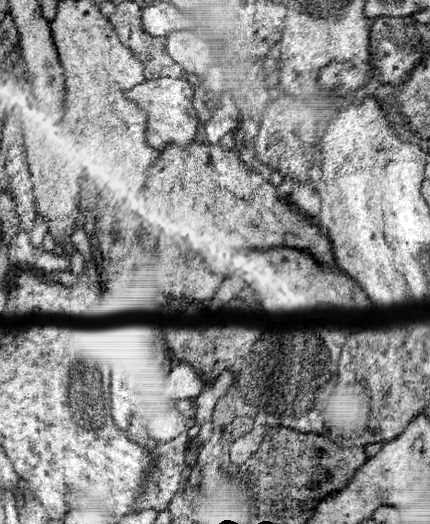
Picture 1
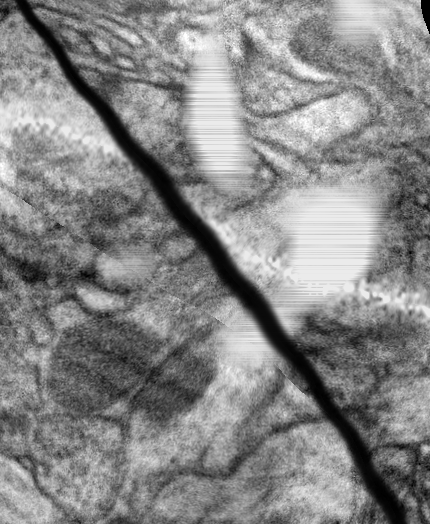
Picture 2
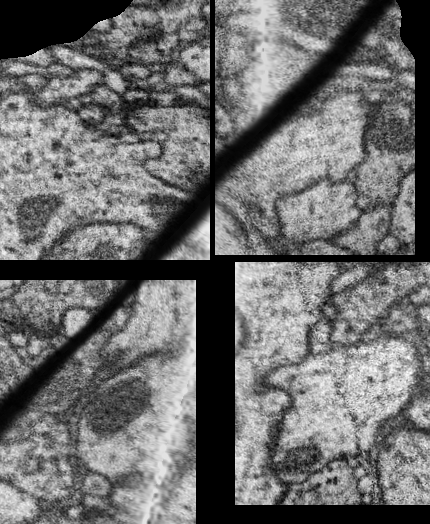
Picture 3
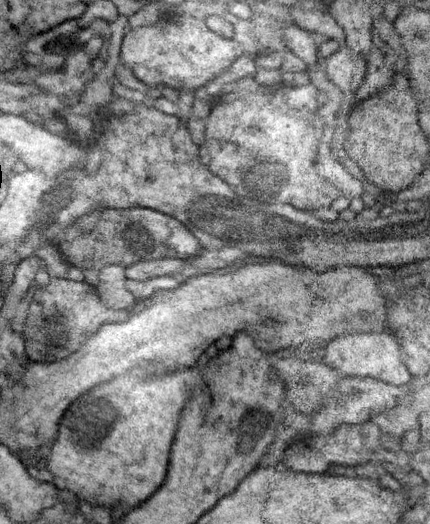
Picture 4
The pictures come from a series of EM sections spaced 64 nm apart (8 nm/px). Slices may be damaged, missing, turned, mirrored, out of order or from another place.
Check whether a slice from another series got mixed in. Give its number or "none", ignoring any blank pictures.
none

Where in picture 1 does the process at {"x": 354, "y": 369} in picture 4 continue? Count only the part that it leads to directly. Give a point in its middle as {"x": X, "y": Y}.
{"x": 169, "y": 104}

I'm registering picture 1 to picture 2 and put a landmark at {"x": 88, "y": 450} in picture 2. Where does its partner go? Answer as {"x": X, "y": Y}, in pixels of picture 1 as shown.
{"x": 369, "y": 375}

